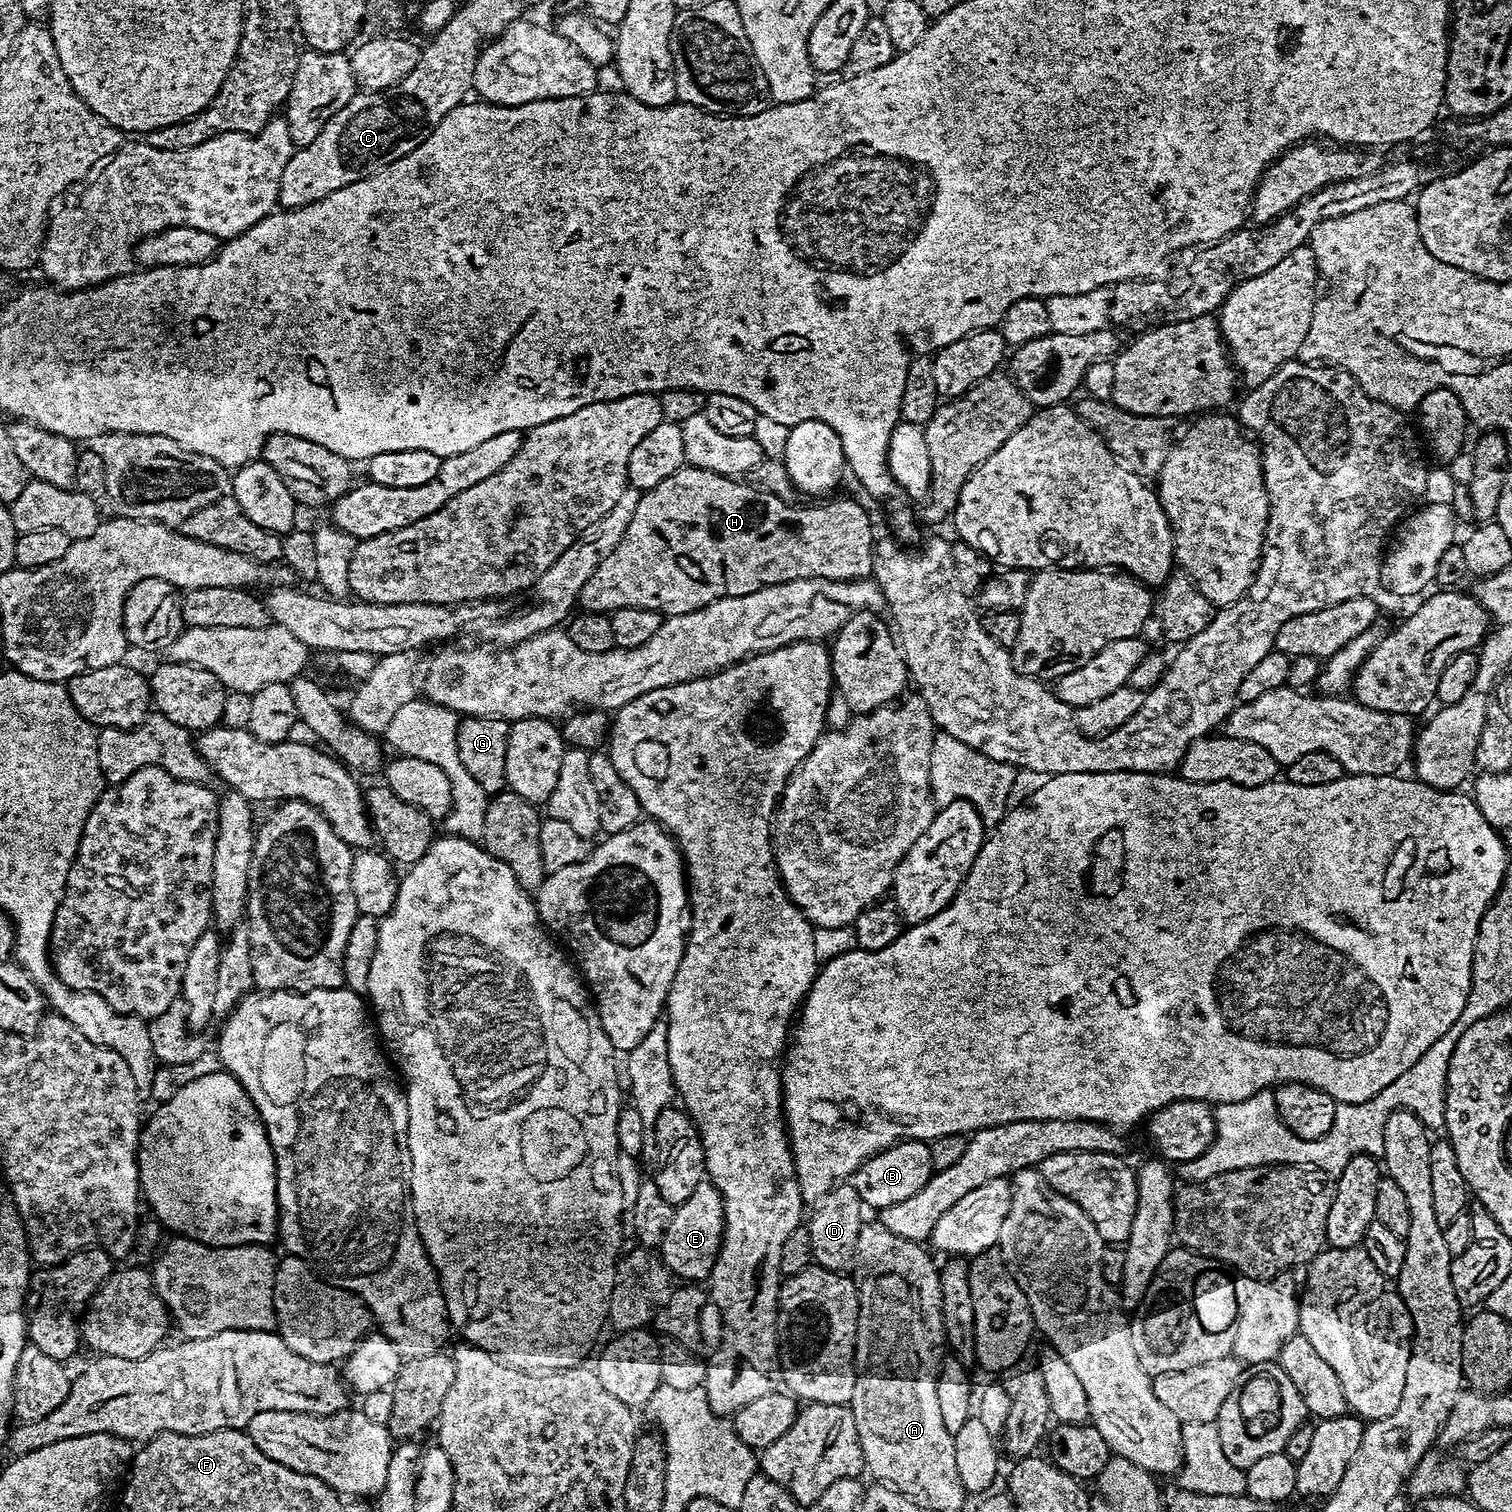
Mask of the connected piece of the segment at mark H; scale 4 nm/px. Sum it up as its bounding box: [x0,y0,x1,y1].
[578,466,876,617]

